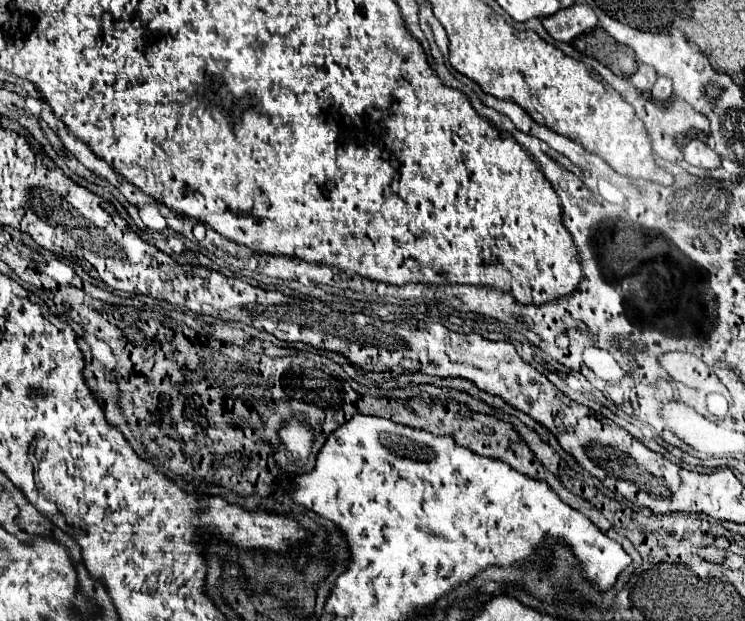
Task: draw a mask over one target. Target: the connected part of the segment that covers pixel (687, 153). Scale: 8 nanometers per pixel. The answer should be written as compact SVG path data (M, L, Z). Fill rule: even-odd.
M692 139L684 149L684 159L696 167L704 167L704 169L716 169L720 165L720 157L700 139Z

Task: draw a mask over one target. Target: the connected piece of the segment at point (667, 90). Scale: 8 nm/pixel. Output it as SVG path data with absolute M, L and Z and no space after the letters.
M658 77L658 81L650 91L650 97L654 101L668 101L672 97L672 81L668 81L666 77Z

